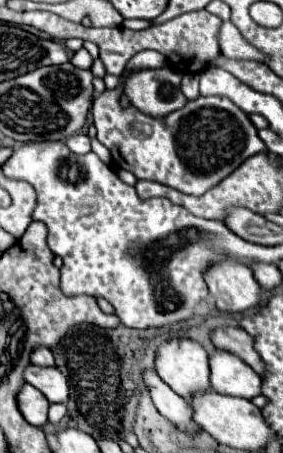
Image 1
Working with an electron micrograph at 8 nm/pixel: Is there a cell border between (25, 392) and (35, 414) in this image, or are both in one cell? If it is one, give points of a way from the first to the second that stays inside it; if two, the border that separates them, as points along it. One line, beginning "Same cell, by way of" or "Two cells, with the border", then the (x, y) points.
Same cell, by way of (33, 403)

